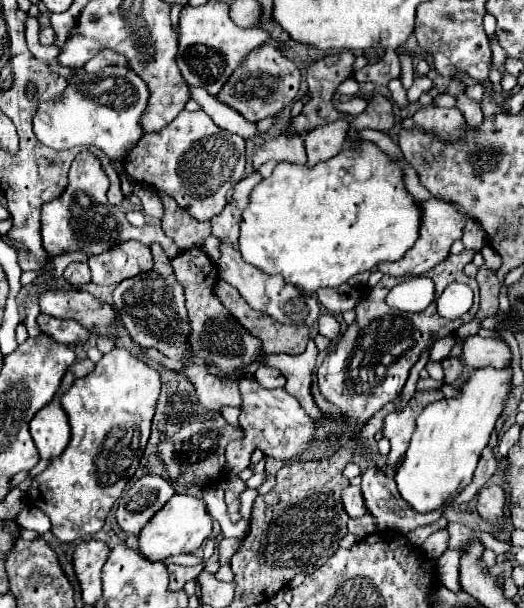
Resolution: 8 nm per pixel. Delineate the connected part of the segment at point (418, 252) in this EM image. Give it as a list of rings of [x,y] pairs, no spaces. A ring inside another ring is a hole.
[[[429,199],[425,203],[421,203],[423,207],[423,225],[421,225],[421,235],[419,241],[415,243],[415,247],[411,251],[407,251],[407,255],[399,261],[385,261],[379,263],[377,269],[383,275],[391,275],[391,277],[417,277],[423,275],[425,271],[437,267],[443,259],[447,259],[451,245],[463,237],[463,229],[465,229],[465,215],[459,213],[453,205],[445,203],[443,199]]]

